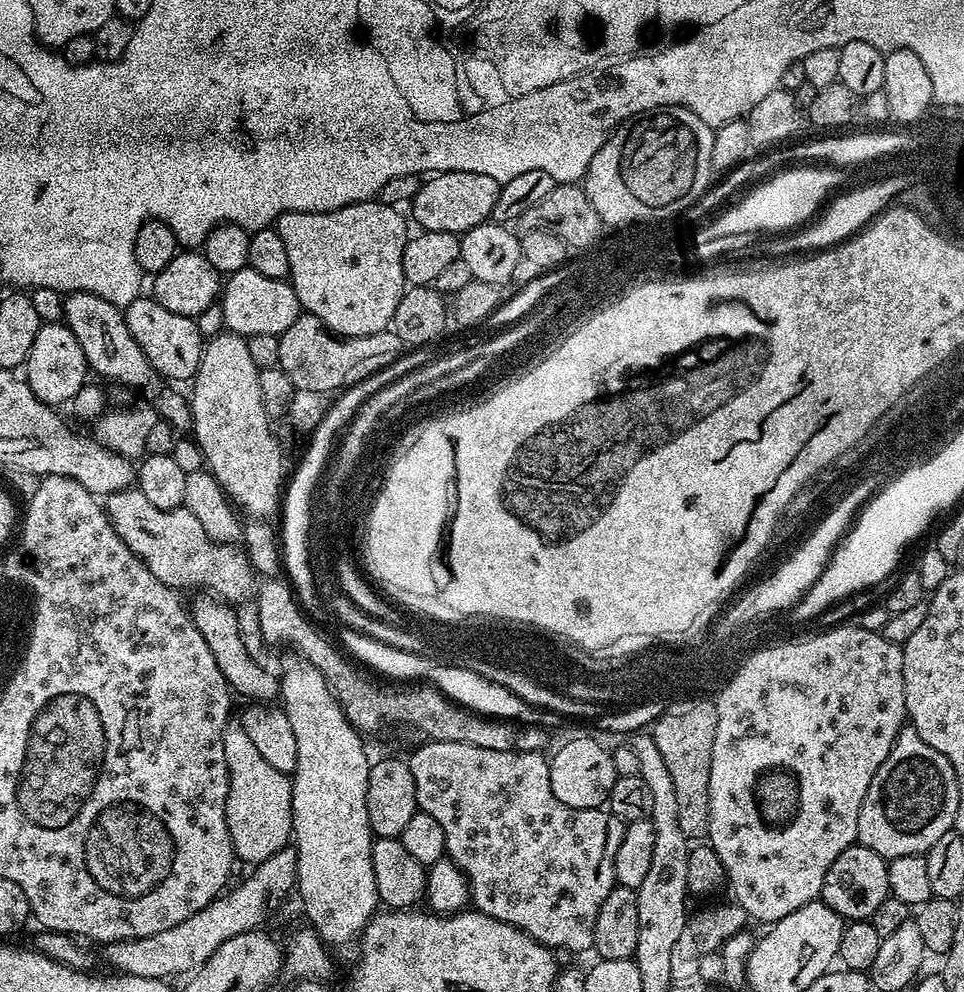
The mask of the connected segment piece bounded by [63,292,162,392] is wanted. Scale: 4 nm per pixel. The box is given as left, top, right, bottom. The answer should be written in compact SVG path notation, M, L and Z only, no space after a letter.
M70 292L64 296L63 323L67 324L74 338L78 338L78 346L82 346L82 354L86 354L88 367L95 375L97 372L116 384L145 388L148 392L162 384L161 377L152 369L146 354L142 354L142 346L134 342L134 334L130 334L126 326L121 305L106 302L106 298L98 298L98 294Z

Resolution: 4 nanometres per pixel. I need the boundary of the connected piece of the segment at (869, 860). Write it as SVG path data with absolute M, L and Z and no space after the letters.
M857 842L845 846L842 854L834 858L830 870L826 870L826 879L822 881L822 890L818 896L826 906L830 906L830 910L843 916L845 921L851 922L853 920L871 921L874 910L878 910L878 906L886 902L889 894L888 860Z

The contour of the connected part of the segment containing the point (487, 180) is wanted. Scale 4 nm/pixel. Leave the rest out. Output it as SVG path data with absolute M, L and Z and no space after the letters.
M437 172L421 183L418 194L410 201L411 219L415 227L426 232L463 234L480 223L491 221L494 202L498 202L501 181L490 174L469 172Z

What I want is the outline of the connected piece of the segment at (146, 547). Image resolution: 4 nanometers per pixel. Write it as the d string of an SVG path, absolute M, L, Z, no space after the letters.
M133 486L107 497L106 511L118 538L122 538L122 542L134 550L134 554L150 570L150 574L158 578L158 582L170 588L204 588L200 590L215 594L221 601L240 602L258 581L243 547L215 544L188 508L158 510L158 506L153 506L146 494Z

